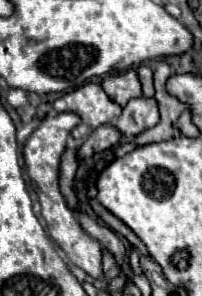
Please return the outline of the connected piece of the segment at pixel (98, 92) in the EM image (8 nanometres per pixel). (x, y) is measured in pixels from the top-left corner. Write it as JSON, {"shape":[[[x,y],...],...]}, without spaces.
{"shape":[[[92,81],[58,97],[52,107],[56,111],[74,111],[90,129],[96,129],[104,123],[116,123],[122,113],[122,107],[112,101],[98,83]]]}

